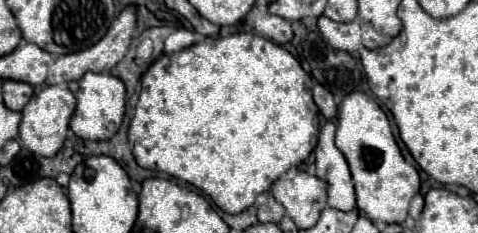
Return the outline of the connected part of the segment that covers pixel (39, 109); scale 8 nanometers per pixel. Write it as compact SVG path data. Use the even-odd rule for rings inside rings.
M63 86L41 88L37 94L31 96L27 106L23 108L23 120L19 126L21 144L37 156L45 156L45 158L55 156L63 148L63 142L69 132L69 122L71 122L71 116L75 114L75 108L77 108L77 100L69 88L63 88Z

